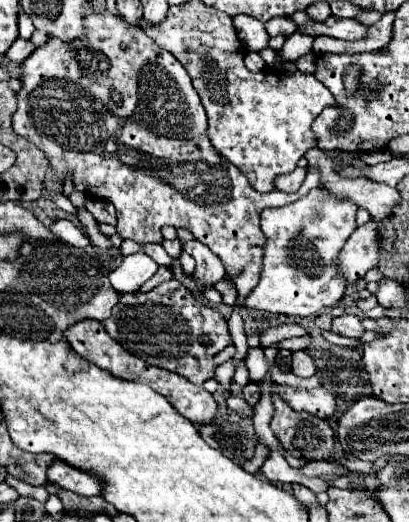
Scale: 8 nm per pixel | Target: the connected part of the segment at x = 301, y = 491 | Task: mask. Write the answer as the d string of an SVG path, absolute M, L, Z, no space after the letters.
M292 484L292 492L304 506L308 506L308 502L316 502L316 496L302 484Z

